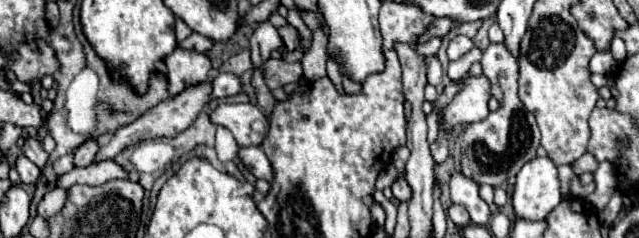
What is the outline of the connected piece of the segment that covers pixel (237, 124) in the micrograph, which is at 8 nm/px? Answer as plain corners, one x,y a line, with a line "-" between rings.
235,103
235,105
219,105
211,111
211,121
229,129
239,147
261,145
265,133
251,131
253,121
267,121
263,111
255,103

